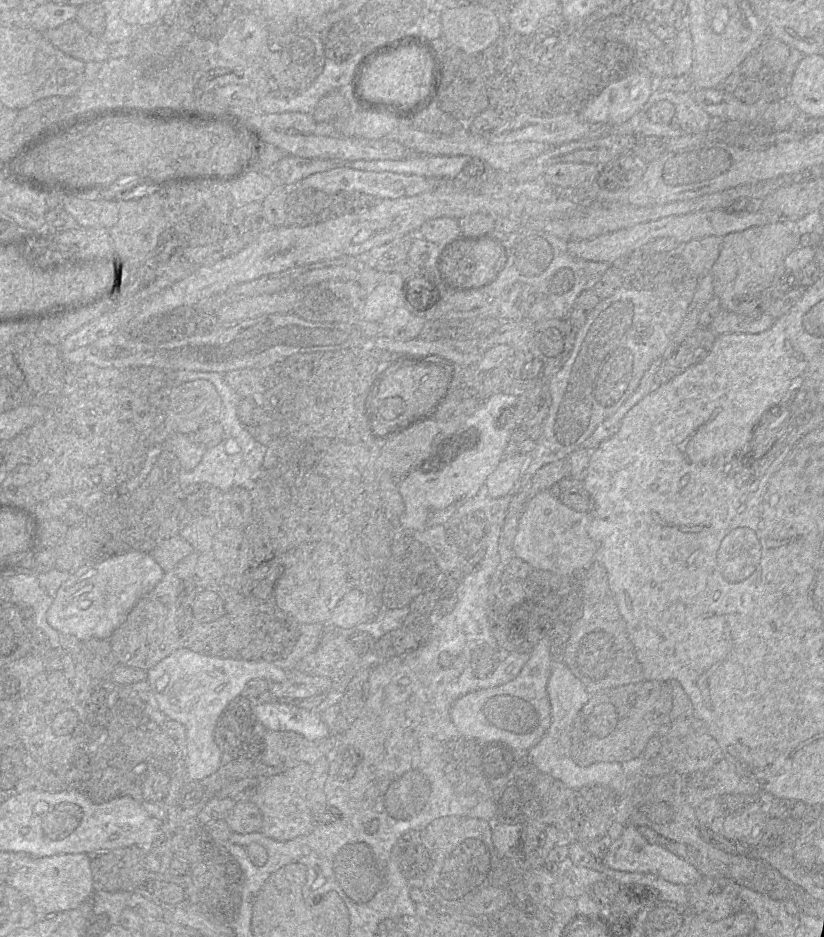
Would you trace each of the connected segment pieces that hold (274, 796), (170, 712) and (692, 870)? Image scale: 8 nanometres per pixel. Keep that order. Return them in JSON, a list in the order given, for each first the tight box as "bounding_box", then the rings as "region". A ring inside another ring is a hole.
[{"bounding_box":[250,763,313,841],"region":[[[301,763],[287,768],[284,772],[259,779],[258,789],[250,800],[261,811],[265,836],[277,841],[288,841],[308,834],[313,828],[313,817],[307,803],[307,784],[313,773],[313,766]]]},{"bounding_box":[146,647,288,781],"region":[[[186,647],[176,650],[147,671],[146,681],[155,695],[160,710],[169,720],[179,722],[186,729],[184,752],[188,781],[202,780],[215,773],[222,765],[222,752],[214,740],[214,731],[223,712],[234,699],[242,695],[246,684],[253,679],[283,682],[288,672],[270,662],[211,657],[193,652]]]},{"bounding_box":[602,826,702,886],"region":[[[625,826],[620,837],[610,841],[610,847],[602,859],[602,863],[615,870],[654,874],[668,882],[684,886],[691,886],[702,877],[694,866],[665,847],[650,843],[634,826]]]}]

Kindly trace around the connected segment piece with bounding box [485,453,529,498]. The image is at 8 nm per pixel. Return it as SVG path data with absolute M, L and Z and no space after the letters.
M527 453L504 457L485 481L489 495L493 498L499 498L509 494L519 481L528 461L529 454Z

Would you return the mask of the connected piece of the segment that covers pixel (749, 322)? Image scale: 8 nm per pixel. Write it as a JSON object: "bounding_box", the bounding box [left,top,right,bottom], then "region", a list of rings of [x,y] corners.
{"bounding_box":[709,310,775,336],"region":[[[721,310],[709,325],[709,329],[716,336],[730,333],[758,334],[772,327],[775,319],[770,315],[761,318],[749,318],[734,312]]]}

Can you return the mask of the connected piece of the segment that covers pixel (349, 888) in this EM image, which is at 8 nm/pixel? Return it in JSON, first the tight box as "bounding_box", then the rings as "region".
{"bounding_box":[334,843,385,904],"region":[[[361,843],[348,845],[336,854],[334,873],[341,889],[358,904],[370,901],[385,883],[385,868],[380,870],[373,850],[366,844]]]}

